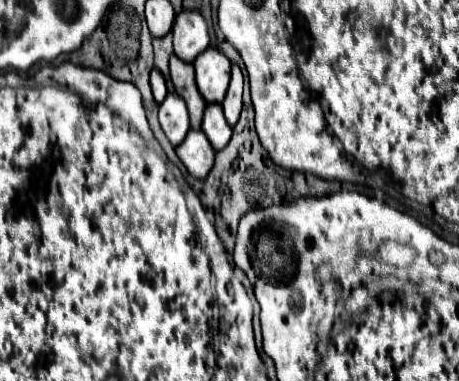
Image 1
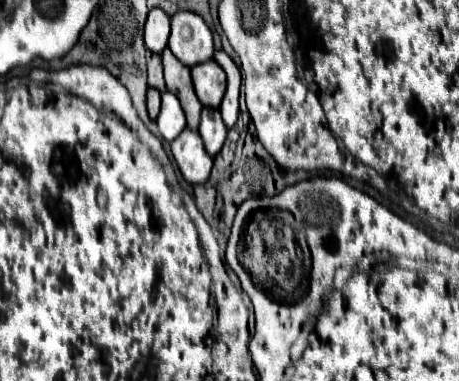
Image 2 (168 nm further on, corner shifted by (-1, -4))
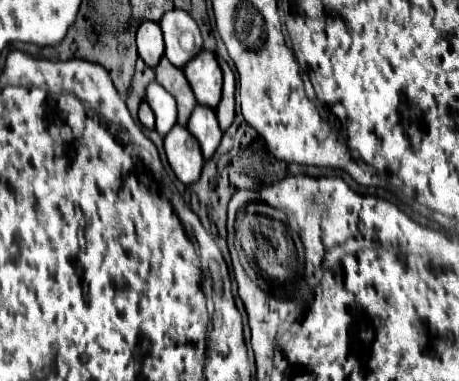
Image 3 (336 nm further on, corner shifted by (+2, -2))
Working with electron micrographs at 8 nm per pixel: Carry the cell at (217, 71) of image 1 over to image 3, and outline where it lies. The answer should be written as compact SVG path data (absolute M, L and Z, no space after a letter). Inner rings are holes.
M203 49L183 67L183 71L197 97L197 103L215 109L221 101L221 81L223 81L217 55Z

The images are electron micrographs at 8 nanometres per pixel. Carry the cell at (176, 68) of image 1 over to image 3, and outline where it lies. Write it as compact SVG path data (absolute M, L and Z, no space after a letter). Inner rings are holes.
M163 57L159 61L159 65L155 67L155 81L165 89L169 91L175 101L177 101L177 125L187 125L187 119L189 115L193 113L197 101L195 101L195 95L185 79L185 73L181 69L175 69L167 57Z

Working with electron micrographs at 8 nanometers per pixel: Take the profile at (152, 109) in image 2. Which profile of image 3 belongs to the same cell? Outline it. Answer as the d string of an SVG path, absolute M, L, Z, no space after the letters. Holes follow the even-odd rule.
M141 103L141 107L139 107L139 123L147 129L155 129L155 115L151 113L147 103Z

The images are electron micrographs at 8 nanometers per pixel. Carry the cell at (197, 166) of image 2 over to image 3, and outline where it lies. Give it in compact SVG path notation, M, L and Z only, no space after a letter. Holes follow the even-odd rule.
M175 125L163 137L163 149L171 169L183 185L191 185L201 177L203 155L199 143L195 141L195 137L191 137L191 133L185 127Z

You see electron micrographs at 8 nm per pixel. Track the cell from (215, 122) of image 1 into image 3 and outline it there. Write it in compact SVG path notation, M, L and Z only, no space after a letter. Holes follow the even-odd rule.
M197 105L189 117L187 129L193 133L193 137L199 141L205 161L211 159L215 149L219 147L219 141L223 137L223 131L219 129L217 117L213 109L207 109L203 105Z

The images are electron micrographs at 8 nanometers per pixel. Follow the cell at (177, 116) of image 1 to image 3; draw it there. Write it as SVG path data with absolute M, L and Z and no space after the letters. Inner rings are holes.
M149 83L145 89L145 97L143 101L153 109L155 119L157 119L157 133L163 137L169 133L169 129L177 123L177 107L175 107L175 99L159 85L159 83Z

